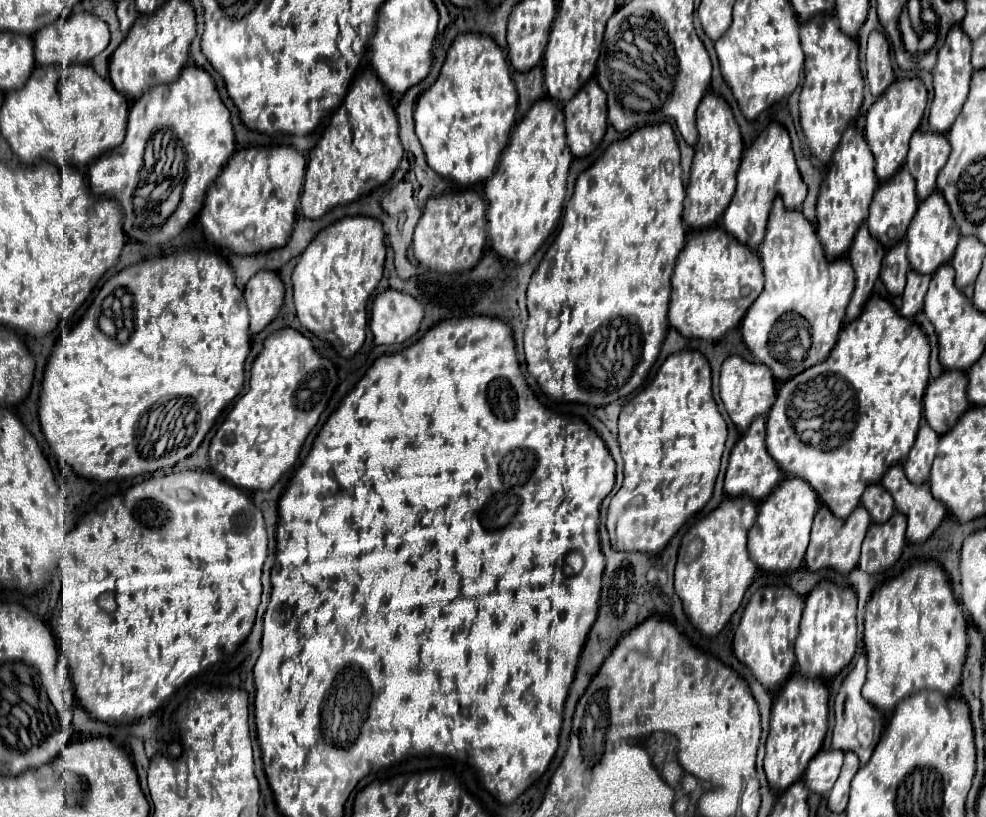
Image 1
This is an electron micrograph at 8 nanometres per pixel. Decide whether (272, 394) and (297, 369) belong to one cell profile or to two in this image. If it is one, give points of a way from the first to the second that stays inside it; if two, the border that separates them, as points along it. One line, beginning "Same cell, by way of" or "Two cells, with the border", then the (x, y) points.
Same cell, by way of (284, 377)

